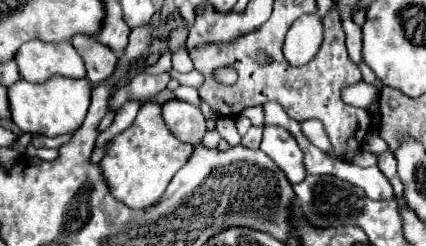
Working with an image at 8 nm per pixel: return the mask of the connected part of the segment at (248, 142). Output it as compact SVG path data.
M252 125L250 129L248 129L248 133L242 137L242 143L244 143L244 147L252 147L252 149L258 149L258 145L260 145L260 141L262 141L262 131L264 131L264 127L260 125Z

